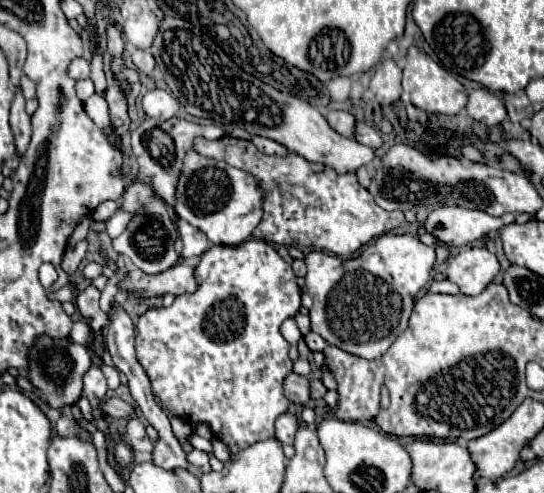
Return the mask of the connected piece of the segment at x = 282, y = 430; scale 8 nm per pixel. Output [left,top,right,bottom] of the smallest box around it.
[275,413,299,445]

